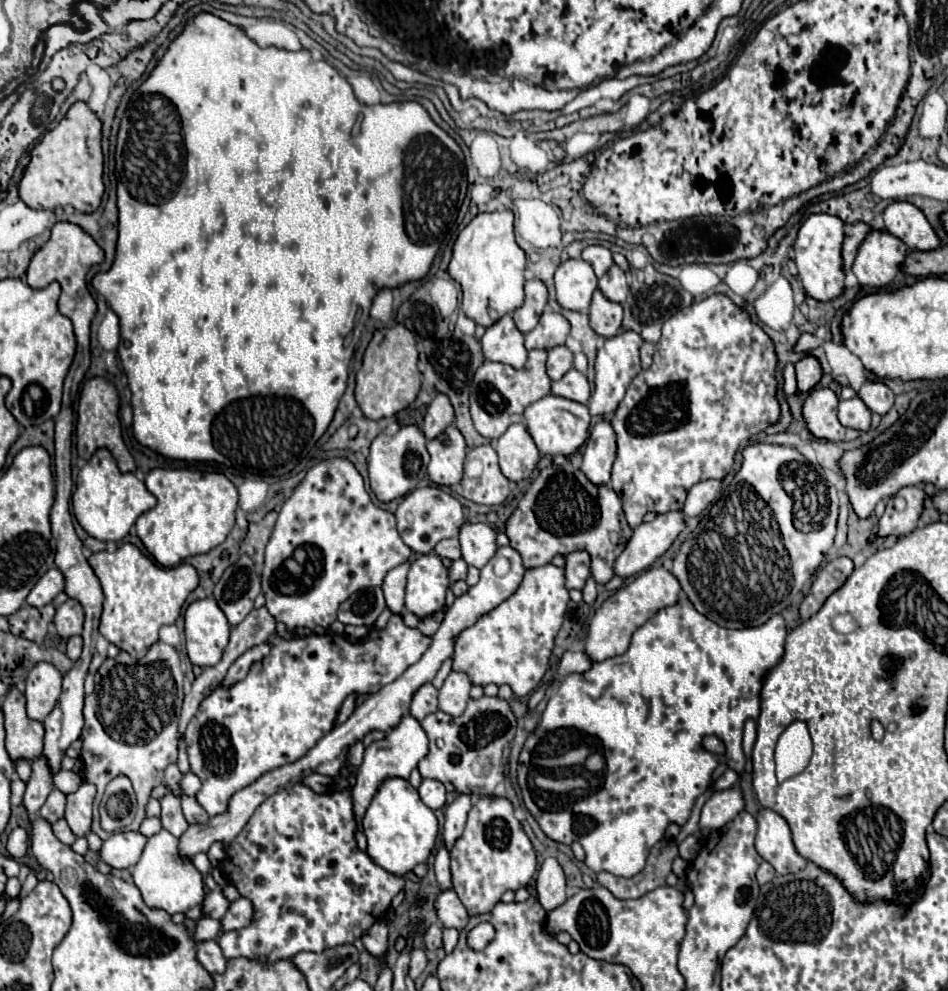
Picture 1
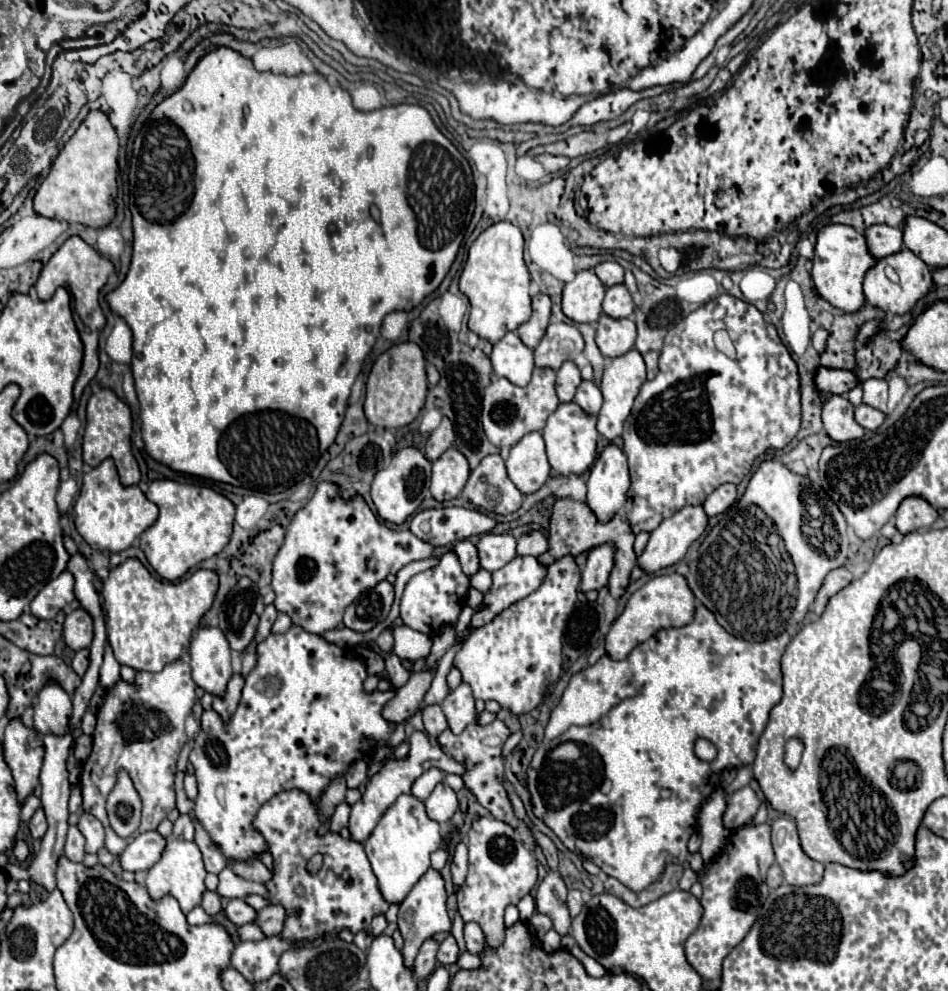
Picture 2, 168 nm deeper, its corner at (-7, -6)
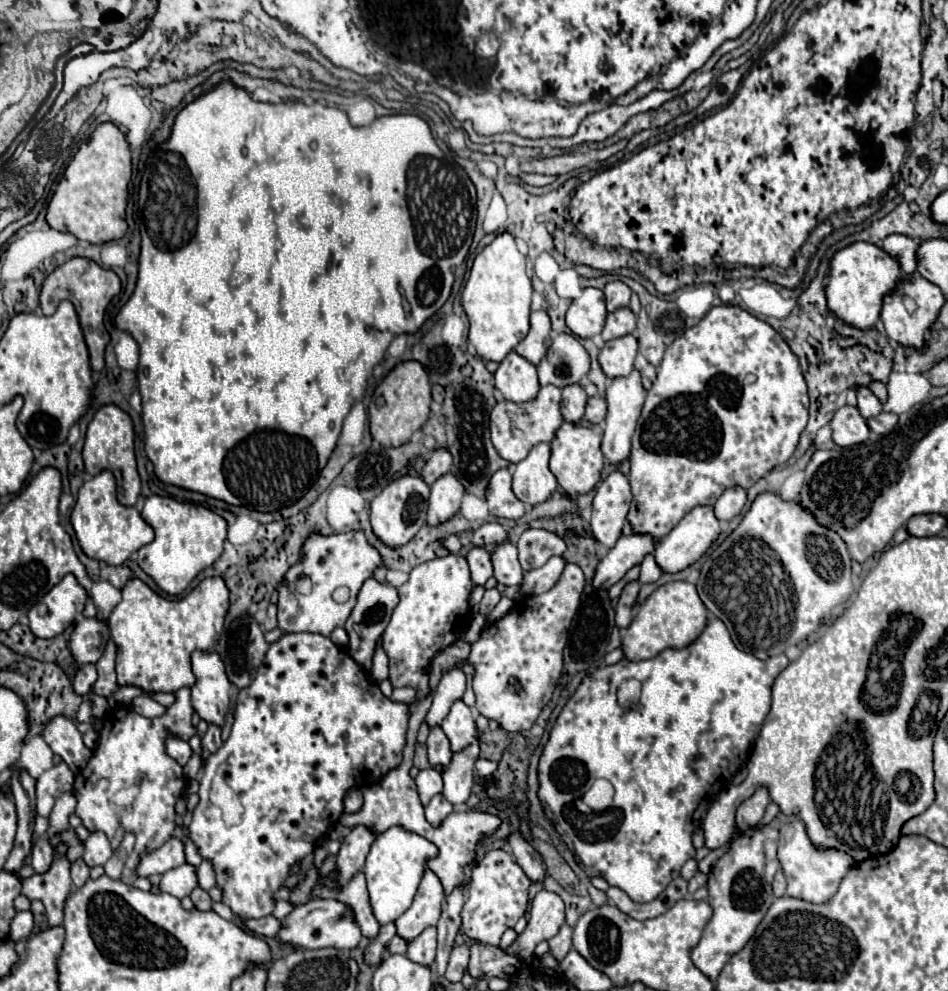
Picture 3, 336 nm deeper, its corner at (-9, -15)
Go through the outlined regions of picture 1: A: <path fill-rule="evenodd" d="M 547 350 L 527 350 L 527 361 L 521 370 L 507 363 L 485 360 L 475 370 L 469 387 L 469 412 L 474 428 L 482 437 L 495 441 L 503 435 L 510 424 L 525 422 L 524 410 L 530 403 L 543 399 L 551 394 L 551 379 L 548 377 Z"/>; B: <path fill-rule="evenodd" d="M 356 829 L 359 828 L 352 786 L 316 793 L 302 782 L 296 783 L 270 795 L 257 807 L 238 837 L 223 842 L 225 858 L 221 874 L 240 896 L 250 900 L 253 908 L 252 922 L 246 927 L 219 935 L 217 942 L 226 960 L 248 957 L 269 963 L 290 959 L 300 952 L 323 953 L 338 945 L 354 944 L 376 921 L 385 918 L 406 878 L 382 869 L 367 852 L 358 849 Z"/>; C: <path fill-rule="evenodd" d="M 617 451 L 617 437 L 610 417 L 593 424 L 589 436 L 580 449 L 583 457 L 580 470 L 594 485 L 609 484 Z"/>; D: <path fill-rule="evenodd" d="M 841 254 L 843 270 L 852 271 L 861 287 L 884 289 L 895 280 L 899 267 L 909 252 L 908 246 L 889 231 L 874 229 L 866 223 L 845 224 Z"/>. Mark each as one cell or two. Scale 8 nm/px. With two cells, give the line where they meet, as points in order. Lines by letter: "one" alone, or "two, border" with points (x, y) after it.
A: one
B: one
C: one
D: two, border (871, 229), (857, 246), (851, 270)

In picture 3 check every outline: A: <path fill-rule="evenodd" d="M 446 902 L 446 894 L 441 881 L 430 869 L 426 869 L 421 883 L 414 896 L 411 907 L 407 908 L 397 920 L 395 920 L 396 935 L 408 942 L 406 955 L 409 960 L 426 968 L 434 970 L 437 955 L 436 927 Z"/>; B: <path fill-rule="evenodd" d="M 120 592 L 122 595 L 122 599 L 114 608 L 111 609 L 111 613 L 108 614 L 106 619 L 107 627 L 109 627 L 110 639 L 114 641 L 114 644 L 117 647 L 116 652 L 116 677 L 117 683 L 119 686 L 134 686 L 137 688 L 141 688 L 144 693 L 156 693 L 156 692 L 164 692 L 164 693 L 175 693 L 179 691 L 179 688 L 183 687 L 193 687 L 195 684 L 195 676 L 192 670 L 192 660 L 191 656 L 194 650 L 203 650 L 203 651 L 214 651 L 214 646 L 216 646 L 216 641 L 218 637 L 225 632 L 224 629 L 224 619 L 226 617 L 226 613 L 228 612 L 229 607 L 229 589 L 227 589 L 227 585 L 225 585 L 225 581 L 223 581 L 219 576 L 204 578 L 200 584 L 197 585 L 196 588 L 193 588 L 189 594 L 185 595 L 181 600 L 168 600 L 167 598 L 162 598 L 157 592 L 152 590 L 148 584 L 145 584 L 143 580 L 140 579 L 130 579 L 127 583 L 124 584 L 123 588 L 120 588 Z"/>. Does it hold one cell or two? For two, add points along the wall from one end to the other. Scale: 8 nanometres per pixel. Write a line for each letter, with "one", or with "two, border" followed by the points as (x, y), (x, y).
A: two, border (435, 927), (425, 928), (408, 943)
B: one

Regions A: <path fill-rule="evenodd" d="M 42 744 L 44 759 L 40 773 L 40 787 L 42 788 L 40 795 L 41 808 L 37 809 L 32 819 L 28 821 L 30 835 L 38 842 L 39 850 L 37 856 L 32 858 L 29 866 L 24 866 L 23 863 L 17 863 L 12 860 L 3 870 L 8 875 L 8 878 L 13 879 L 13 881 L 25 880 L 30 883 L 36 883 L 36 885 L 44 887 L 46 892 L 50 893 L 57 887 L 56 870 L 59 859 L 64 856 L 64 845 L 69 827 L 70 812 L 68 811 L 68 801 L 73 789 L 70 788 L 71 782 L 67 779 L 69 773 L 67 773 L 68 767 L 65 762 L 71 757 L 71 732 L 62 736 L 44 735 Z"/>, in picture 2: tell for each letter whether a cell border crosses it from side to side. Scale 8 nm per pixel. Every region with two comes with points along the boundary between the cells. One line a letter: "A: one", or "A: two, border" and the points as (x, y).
A: two, border (41, 807), (47, 826), (44, 835), (38, 842)

